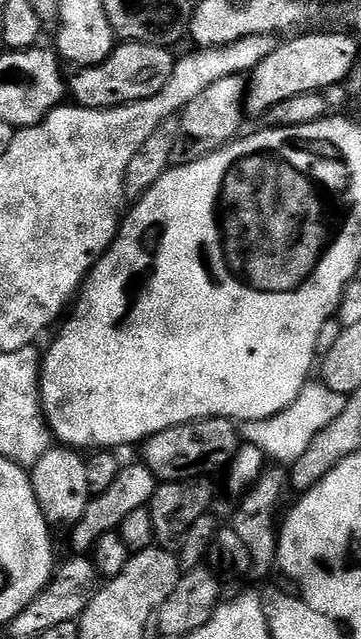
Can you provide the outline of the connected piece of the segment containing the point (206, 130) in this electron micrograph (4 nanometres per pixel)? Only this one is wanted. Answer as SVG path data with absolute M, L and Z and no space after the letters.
M241 75L224 77L223 80L210 85L179 116L181 124L177 127L177 136L171 146L171 159L174 164L194 163L219 148L226 147L242 134L241 122L247 119L245 96L247 83Z

